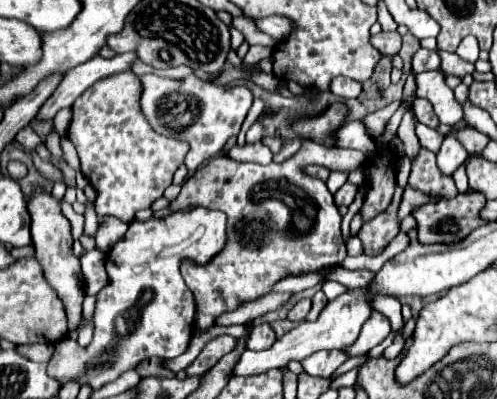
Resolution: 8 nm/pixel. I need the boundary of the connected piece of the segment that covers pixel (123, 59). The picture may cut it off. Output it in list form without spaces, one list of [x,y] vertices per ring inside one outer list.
[[[130,51],[130,53],[114,55],[112,59],[104,59],[104,57],[96,55],[90,61],[76,65],[74,69],[70,69],[66,73],[68,77],[62,79],[58,89],[44,103],[44,107],[38,113],[38,119],[52,119],[62,107],[70,107],[74,103],[74,99],[78,95],[82,95],[88,87],[92,87],[96,81],[100,81],[108,75],[114,75],[114,73],[130,71],[134,61],[136,61],[136,53]]]

